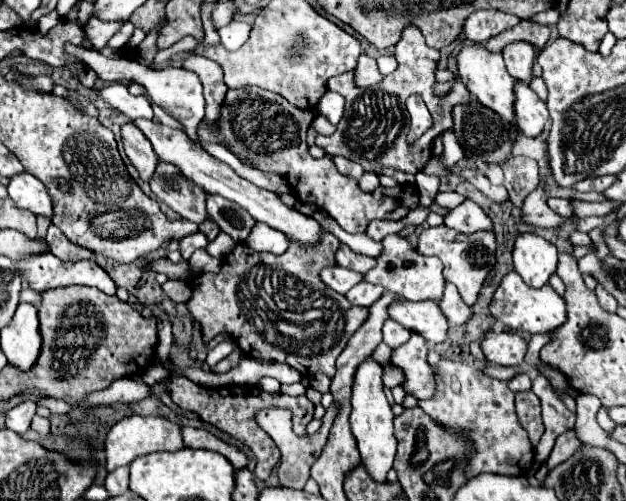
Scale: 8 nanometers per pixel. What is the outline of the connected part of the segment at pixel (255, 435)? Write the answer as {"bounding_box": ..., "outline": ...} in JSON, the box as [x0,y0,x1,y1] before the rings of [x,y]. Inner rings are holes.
{"bounding_box":[132,367,314,479],"outline":[[[150,367],[148,371],[144,371],[144,375],[132,375],[134,381],[138,383],[146,383],[146,385],[156,385],[156,383],[164,383],[166,385],[166,391],[170,393],[172,401],[180,407],[180,409],[186,409],[186,411],[192,411],[196,413],[204,423],[210,423],[218,429],[222,429],[224,433],[232,435],[234,439],[242,441],[244,445],[248,445],[256,459],[258,459],[258,465],[256,465],[256,471],[254,475],[258,479],[266,479],[272,471],[272,467],[280,461],[280,451],[278,447],[274,445],[274,441],[256,425],[254,421],[254,413],[260,411],[260,409],[266,409],[266,407],[286,407],[292,411],[292,423],[294,423],[294,433],[296,435],[306,435],[306,425],[312,421],[314,417],[314,403],[306,397],[306,395],[298,395],[298,397],[290,397],[290,395],[282,395],[282,393],[276,393],[276,395],[270,395],[266,391],[262,391],[260,387],[256,385],[226,385],[226,387],[218,387],[218,389],[210,389],[210,387],[200,387],[196,383],[192,383],[190,379],[186,377],[176,377],[172,373],[168,373],[166,369],[162,367]]]}

